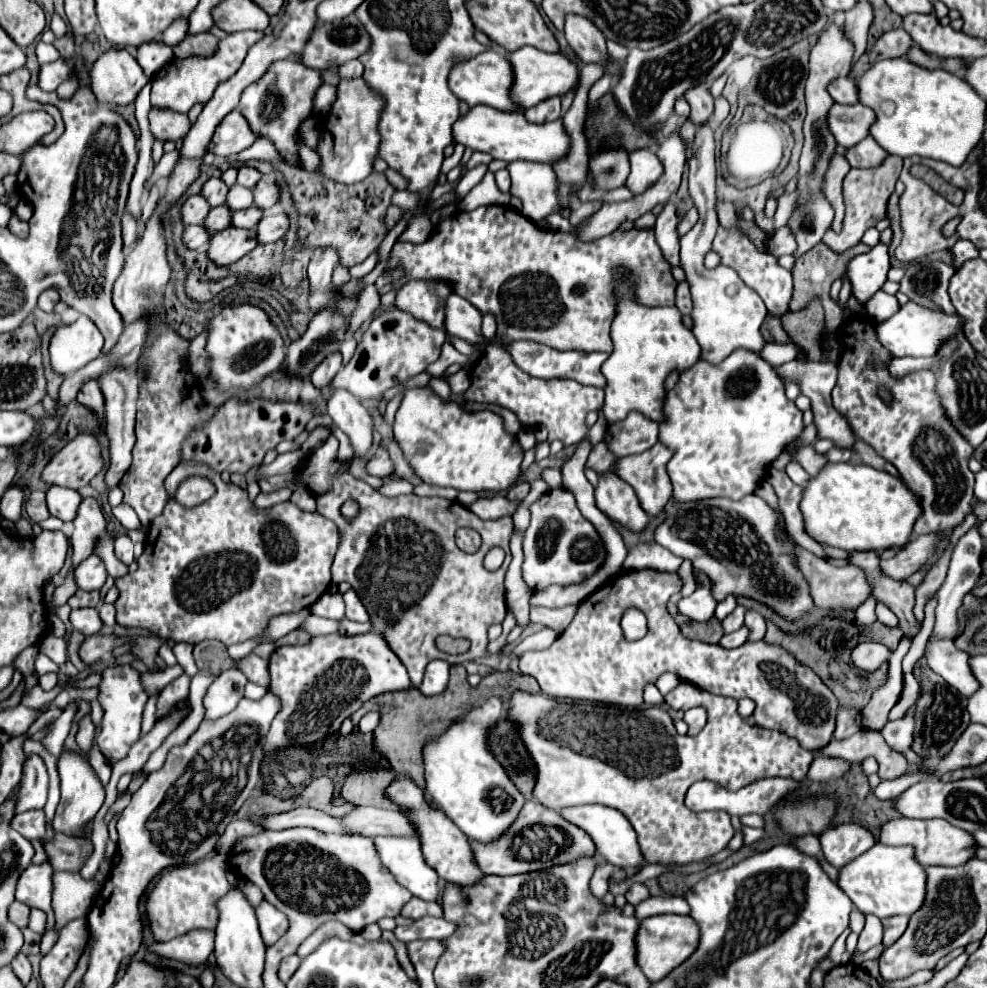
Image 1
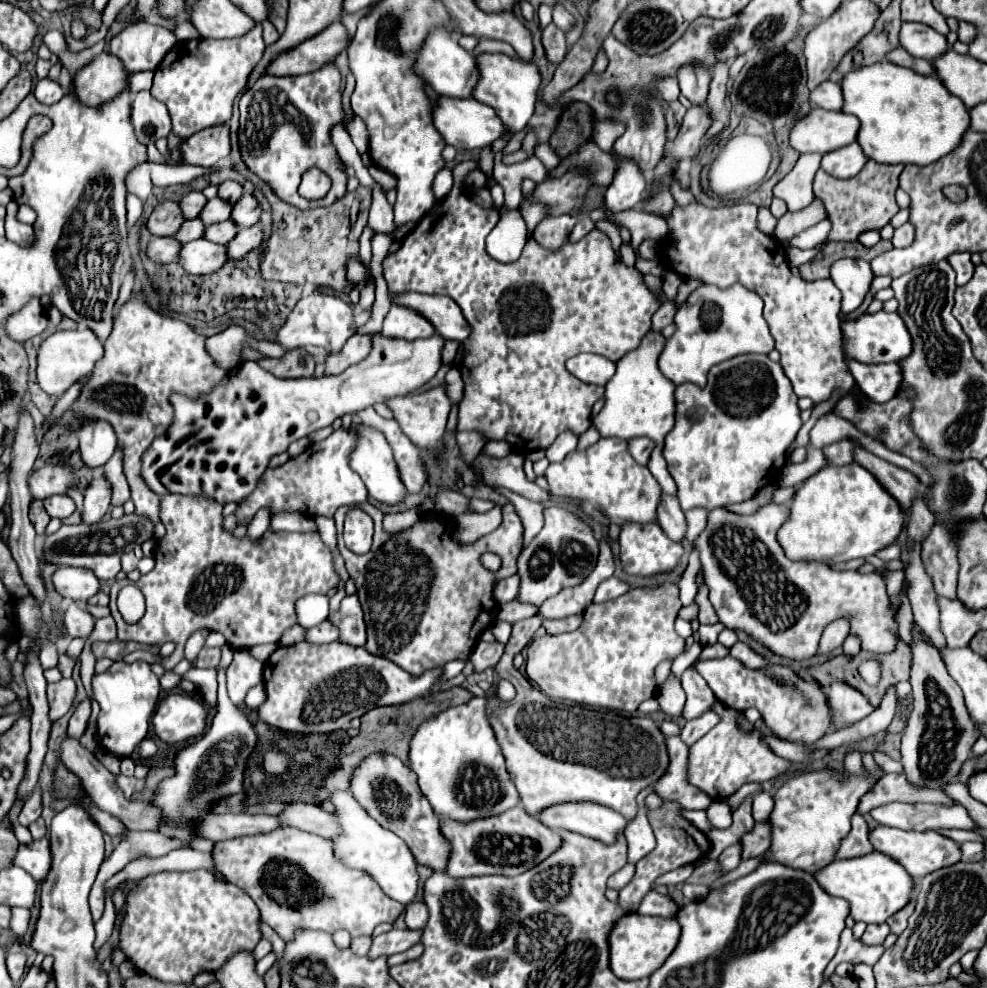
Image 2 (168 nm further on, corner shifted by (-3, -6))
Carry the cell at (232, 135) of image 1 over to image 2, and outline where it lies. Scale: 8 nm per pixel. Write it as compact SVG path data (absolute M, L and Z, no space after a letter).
M216 125L204 129L180 145L180 155L186 165L200 165L200 167L216 167L216 163L230 153L230 139L228 139L228 125Z

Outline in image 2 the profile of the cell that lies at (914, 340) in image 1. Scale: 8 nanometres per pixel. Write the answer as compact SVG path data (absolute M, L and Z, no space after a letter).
M878 311L878 313L872 313L872 315L862 313L858 319L844 317L840 327L842 327L842 353L848 361L854 359L854 361L860 361L860 363L890 363L890 361L904 359L904 355L908 355L912 351L912 339L908 335L908 329L904 329L904 321L896 313Z

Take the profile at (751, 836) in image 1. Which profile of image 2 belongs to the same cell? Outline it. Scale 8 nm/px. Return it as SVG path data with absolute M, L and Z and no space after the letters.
M683 809L682 816L705 834L713 830L706 811L687 811Z

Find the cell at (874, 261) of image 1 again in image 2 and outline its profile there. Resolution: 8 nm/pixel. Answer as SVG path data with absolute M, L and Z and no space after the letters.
M838 259L830 267L830 279L842 293L842 313L852 313L862 305L872 277L870 265L862 259Z

